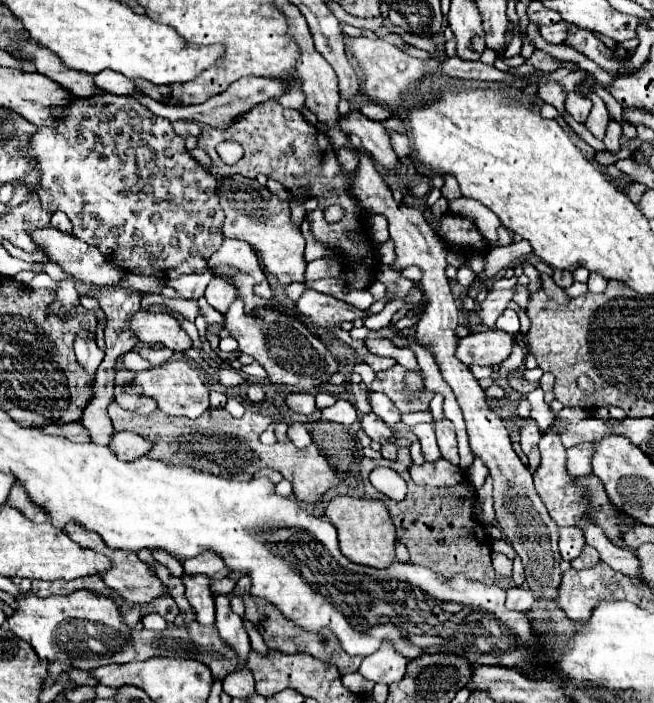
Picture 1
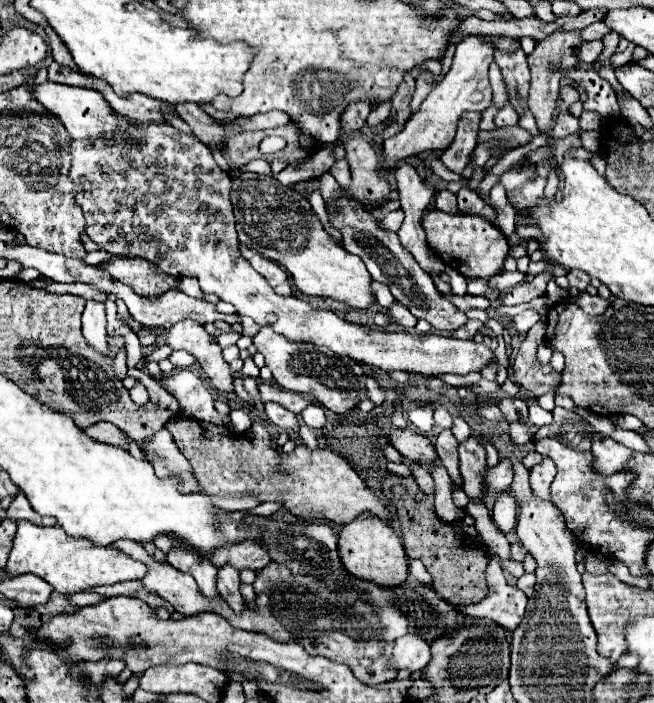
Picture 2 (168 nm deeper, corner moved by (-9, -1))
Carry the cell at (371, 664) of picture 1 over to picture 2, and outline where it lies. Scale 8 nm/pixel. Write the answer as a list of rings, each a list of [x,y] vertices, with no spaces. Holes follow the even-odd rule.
[[[405,634],[395,640],[393,648],[393,666],[397,670],[409,668],[409,670],[423,670],[429,664],[431,646],[421,634]]]

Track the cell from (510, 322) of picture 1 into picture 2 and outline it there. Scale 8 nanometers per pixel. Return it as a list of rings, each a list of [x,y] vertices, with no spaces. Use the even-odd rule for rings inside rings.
[[[525,310],[525,312],[521,312],[519,316],[513,318],[513,326],[515,326],[521,334],[527,334],[529,328],[531,328],[535,322],[539,322],[539,320],[541,320],[541,314],[539,314],[539,312],[535,312],[535,310]]]

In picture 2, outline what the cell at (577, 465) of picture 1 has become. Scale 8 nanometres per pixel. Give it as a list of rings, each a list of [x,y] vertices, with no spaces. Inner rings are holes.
[[[593,432],[593,456],[595,456],[595,470],[605,472],[605,474],[615,474],[621,472],[625,466],[625,460],[633,456],[633,450],[615,442],[613,438],[607,438],[599,432]]]

